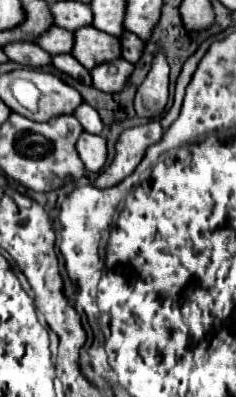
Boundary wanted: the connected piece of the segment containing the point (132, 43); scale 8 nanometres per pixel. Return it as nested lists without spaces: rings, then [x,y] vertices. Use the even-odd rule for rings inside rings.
[[[124,32],[120,42],[122,42],[122,58],[136,64],[144,52],[144,42],[130,32]]]

